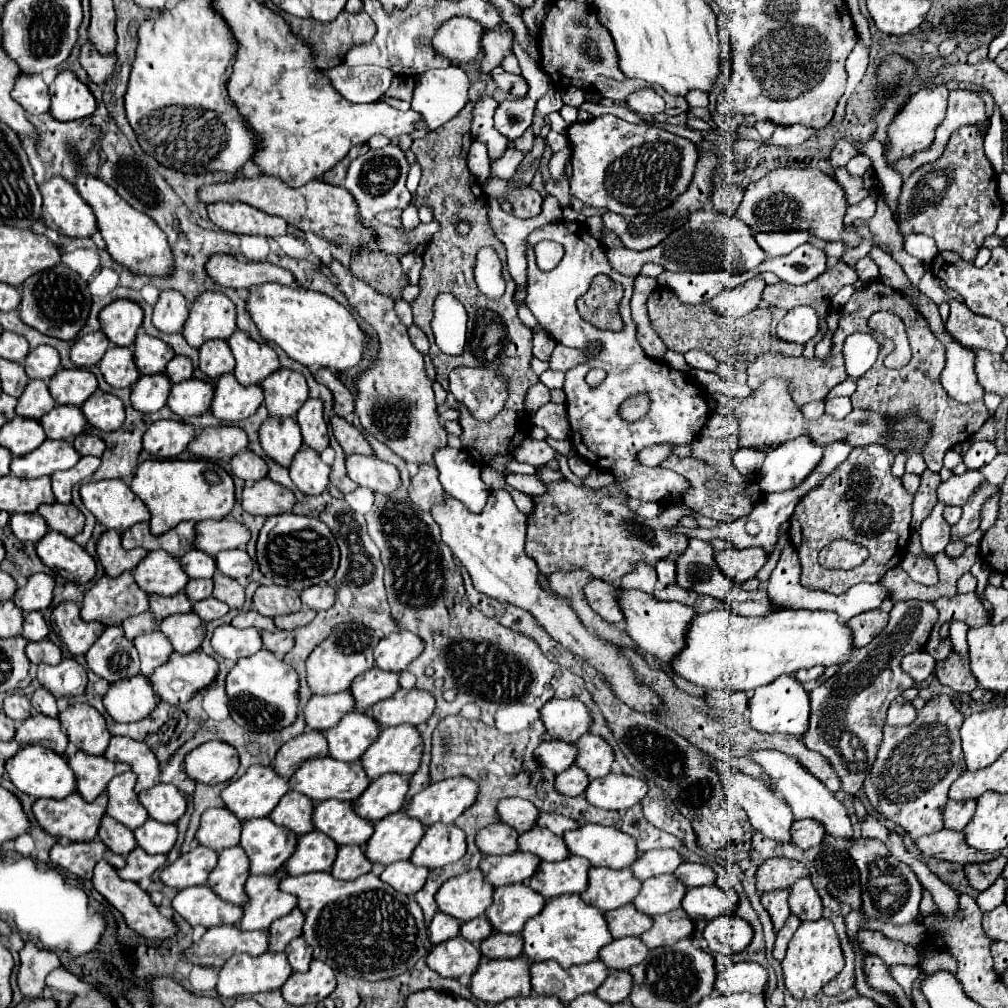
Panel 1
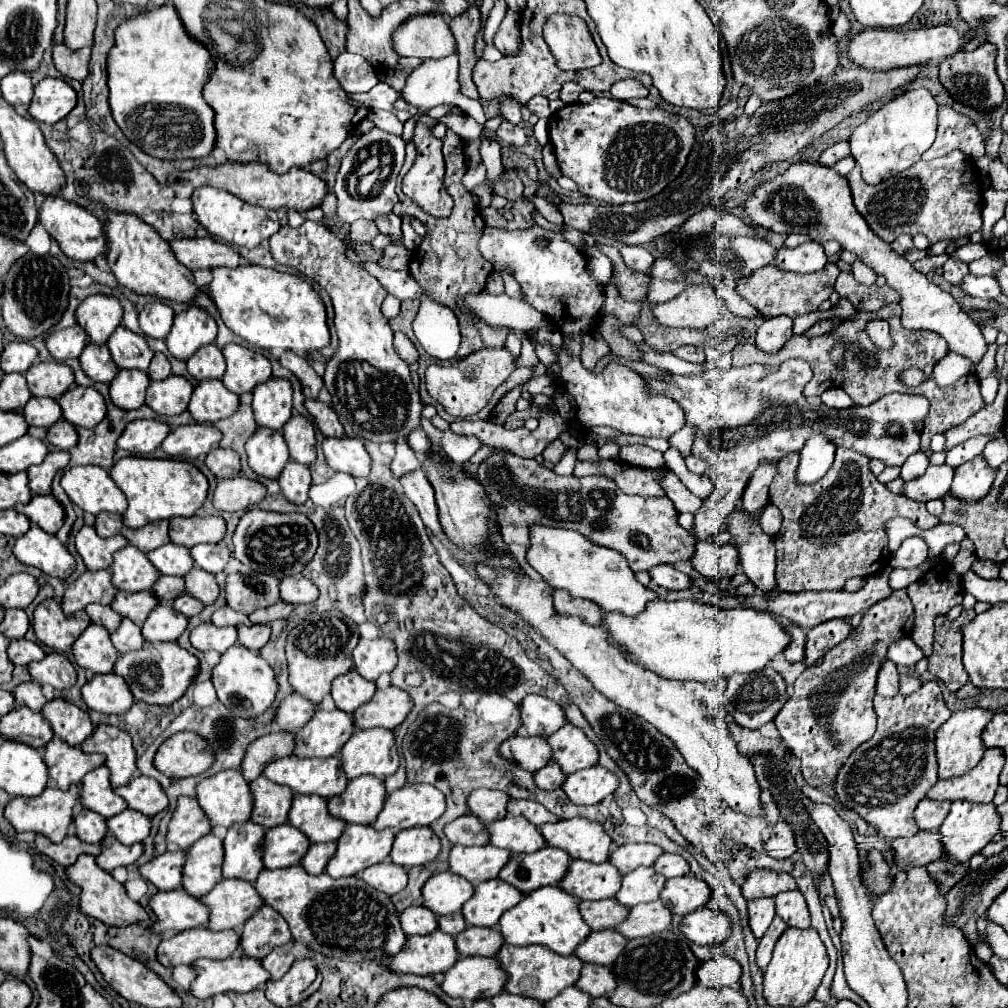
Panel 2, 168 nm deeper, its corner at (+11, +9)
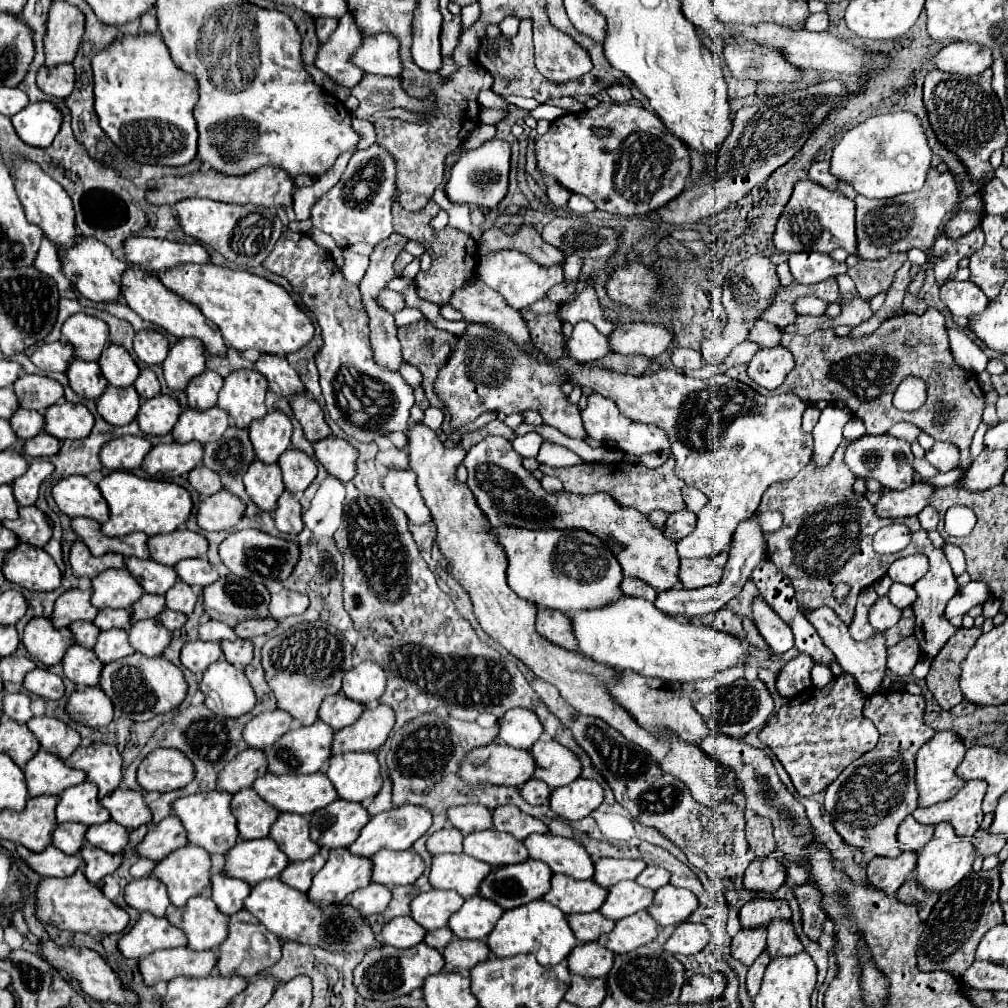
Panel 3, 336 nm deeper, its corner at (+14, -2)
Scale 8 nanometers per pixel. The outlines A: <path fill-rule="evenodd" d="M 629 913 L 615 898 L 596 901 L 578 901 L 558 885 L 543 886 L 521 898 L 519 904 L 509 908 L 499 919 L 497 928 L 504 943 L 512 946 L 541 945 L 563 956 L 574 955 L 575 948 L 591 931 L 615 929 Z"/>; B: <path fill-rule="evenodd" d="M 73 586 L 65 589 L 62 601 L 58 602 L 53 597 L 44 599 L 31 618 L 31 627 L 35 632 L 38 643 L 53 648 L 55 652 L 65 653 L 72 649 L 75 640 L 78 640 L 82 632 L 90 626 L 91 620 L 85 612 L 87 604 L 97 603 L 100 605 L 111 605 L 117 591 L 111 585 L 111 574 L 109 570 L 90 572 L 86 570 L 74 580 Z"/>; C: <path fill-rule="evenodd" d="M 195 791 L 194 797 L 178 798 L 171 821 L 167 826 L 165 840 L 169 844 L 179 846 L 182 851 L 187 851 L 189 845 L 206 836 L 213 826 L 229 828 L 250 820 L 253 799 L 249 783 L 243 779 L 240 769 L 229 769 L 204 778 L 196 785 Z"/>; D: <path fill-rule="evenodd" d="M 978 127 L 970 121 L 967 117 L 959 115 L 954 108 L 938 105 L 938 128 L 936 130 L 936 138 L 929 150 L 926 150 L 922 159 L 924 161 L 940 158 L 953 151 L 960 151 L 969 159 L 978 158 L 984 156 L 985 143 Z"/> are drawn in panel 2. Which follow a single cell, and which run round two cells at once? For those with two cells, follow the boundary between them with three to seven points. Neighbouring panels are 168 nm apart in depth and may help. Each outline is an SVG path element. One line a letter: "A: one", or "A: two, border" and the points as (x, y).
A: two, border (578, 901), (578, 912), (591, 930)
B: two, border (60, 602), (60, 608), (66, 614), (83, 609)
C: two, border (195, 797), (195, 801), (212, 826)
D: one

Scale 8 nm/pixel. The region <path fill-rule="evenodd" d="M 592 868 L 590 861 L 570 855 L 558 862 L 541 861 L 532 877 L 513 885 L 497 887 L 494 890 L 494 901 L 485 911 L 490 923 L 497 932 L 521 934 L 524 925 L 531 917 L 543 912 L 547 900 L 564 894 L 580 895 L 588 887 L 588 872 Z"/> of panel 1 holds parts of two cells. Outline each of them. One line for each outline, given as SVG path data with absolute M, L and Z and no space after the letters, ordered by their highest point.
M570 855L558 862L541 861L534 875L523 882L546 900L564 894L580 895L588 887L591 868L590 861Z
M523 883L505 885L494 890L494 901L485 911L497 932L521 934L531 917L543 912L547 900Z

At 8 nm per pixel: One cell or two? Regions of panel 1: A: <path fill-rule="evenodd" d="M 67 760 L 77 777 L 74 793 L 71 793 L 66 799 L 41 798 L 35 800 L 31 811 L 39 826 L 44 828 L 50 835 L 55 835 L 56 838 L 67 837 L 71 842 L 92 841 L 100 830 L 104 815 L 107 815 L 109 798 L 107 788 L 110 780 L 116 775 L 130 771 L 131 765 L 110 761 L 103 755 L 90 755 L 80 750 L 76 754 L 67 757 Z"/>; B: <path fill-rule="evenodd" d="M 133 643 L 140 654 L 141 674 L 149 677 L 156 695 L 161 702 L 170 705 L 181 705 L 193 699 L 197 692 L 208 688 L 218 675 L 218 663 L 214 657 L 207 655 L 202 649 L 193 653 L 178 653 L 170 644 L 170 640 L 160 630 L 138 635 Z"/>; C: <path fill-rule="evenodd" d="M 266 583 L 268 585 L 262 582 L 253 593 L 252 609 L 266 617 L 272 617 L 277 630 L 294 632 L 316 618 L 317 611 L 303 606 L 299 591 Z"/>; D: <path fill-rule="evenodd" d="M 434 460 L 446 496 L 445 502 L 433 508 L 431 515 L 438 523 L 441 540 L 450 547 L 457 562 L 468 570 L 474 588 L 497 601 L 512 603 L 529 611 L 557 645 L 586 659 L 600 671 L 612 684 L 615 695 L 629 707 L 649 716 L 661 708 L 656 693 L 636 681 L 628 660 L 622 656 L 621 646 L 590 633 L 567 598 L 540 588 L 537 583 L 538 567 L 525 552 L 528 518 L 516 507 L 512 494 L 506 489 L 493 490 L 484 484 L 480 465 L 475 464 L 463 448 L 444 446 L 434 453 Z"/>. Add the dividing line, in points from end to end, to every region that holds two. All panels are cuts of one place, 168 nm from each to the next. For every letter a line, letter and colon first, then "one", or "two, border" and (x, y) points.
A: two, border (75, 791), (89, 802), (102, 792), (106, 792)
B: two, border (174, 651), (161, 664), (148, 676)
C: two, border (303, 606), (294, 612), (276, 615), (273, 618)
D: two, border (491, 488), (485, 505), (477, 513), (467, 510), (452, 496), (446, 495)

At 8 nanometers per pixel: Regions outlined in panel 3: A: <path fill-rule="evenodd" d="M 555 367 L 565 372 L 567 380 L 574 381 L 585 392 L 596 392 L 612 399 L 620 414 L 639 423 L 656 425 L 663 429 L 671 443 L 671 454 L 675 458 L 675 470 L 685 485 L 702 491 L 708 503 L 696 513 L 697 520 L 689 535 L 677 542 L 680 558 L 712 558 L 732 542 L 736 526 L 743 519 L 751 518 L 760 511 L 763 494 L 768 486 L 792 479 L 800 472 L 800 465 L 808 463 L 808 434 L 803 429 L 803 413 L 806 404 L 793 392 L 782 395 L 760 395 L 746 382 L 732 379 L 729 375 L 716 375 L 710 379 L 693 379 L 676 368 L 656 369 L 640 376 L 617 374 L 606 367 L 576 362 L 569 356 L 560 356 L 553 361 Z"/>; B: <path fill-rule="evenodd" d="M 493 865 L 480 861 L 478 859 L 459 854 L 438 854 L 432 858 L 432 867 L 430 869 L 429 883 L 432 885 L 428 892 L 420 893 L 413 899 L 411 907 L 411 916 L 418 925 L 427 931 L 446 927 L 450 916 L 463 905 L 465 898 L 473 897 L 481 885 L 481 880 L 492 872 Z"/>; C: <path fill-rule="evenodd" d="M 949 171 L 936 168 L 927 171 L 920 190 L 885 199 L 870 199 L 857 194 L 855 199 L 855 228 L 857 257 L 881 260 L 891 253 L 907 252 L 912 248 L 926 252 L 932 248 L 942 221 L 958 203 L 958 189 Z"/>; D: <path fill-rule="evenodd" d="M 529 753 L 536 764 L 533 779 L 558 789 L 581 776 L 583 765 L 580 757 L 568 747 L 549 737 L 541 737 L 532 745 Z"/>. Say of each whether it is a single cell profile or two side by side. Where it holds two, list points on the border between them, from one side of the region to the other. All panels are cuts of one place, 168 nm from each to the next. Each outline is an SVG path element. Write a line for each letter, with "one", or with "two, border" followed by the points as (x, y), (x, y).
A: one
B: two, border (433, 889), (452, 889), (464, 898)
C: one
D: one

